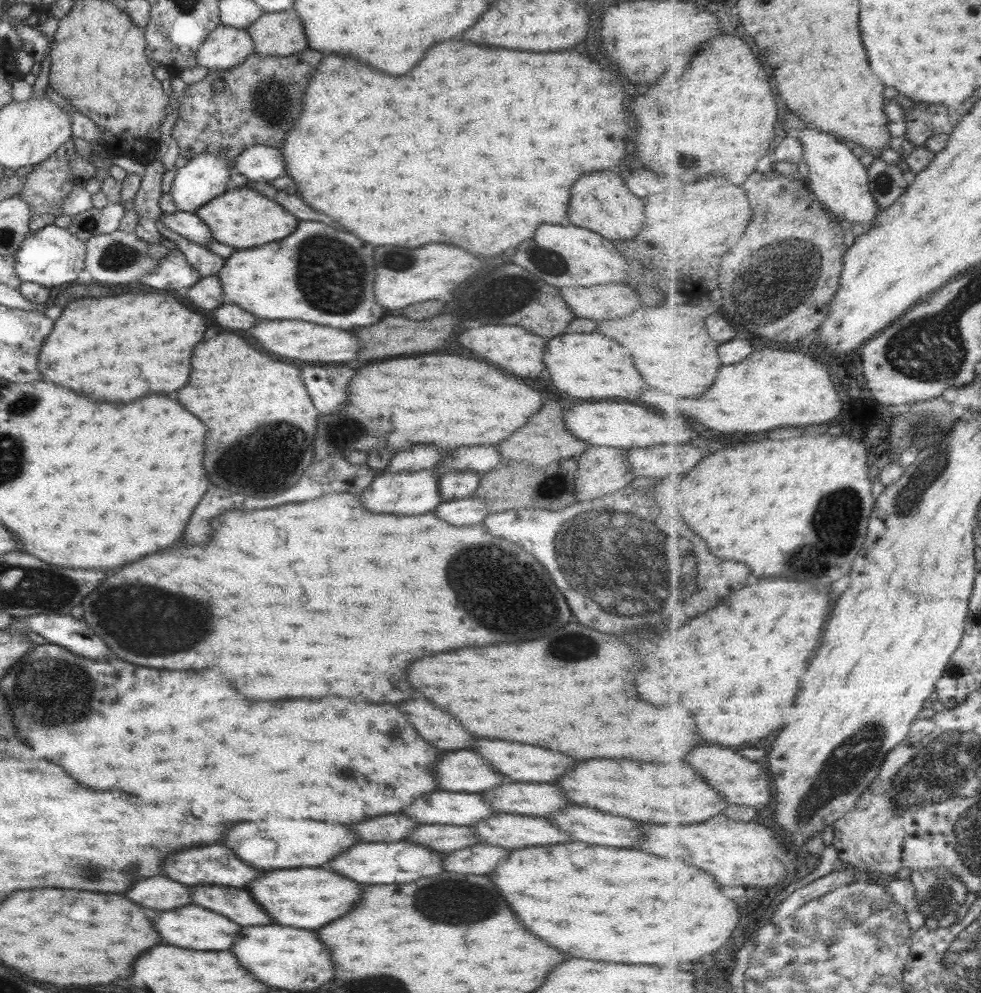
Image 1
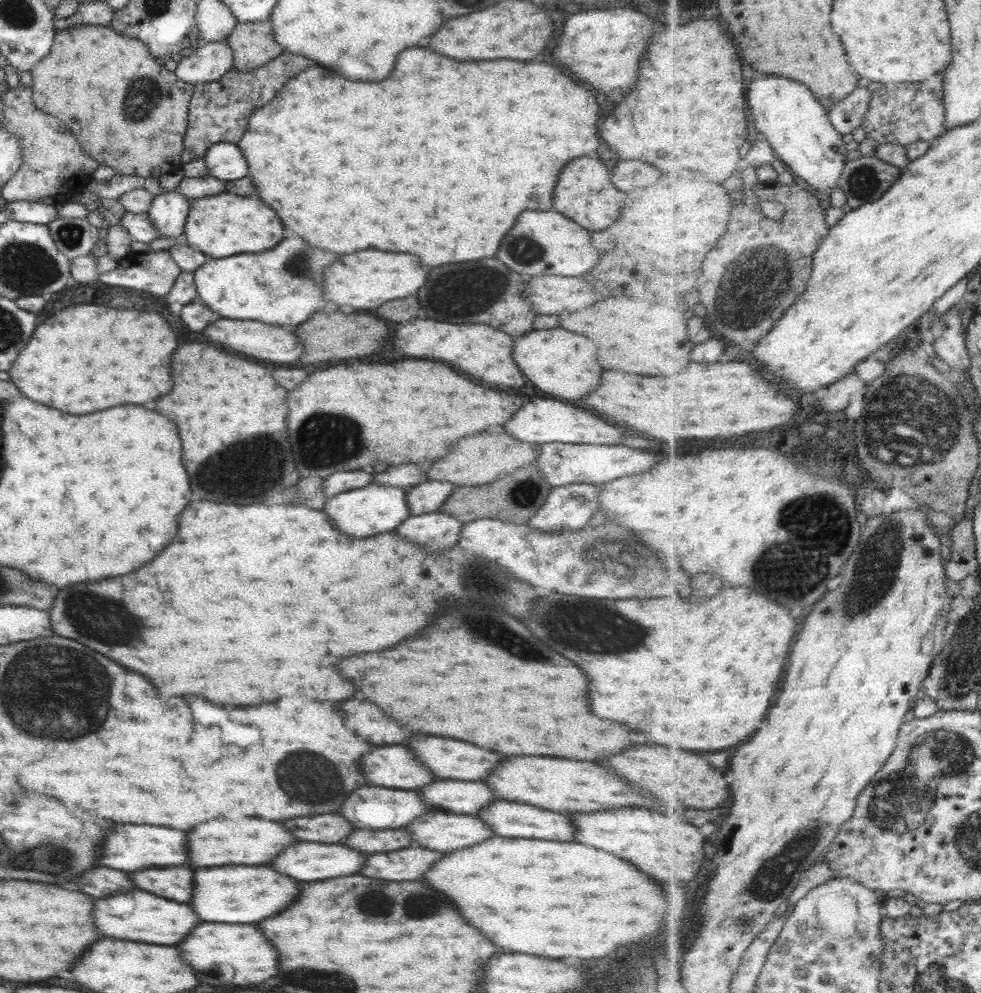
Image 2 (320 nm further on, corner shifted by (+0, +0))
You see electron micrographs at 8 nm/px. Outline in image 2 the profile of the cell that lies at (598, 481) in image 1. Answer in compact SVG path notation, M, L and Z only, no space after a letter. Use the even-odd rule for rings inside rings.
M575 483L567 486L551 487L545 502L528 520L528 525L539 532L581 530L592 514L598 510L598 486Z

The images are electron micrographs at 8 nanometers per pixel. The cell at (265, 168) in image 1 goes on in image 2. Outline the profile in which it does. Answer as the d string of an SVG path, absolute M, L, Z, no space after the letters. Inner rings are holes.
M216 142L203 153L202 163L208 175L221 181L234 181L247 174L247 163L236 144Z

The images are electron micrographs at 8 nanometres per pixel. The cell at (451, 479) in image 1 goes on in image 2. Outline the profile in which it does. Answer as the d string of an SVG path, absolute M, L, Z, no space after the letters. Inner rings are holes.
M440 479L425 480L406 489L405 502L408 516L419 516L438 511L454 484L453 481L441 481Z

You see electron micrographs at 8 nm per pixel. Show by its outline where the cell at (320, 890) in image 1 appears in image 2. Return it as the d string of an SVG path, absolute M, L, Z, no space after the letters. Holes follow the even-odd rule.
M217 866L193 872L193 894L187 902L201 922L253 924L283 910L295 896L295 882L265 866Z

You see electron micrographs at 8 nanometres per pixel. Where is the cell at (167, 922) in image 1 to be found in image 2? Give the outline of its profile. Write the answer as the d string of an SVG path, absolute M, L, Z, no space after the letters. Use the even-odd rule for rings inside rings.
M135 888L129 892L119 892L117 902L119 902L119 910L115 908L115 904L111 906L109 898L97 898L91 910L97 932L109 938L117 938L117 940L173 946L199 922L189 906L177 904L165 898L157 898L153 894L145 894Z

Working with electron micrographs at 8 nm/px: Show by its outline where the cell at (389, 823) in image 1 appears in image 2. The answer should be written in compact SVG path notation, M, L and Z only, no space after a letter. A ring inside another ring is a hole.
M317 814L309 818L289 818L281 822L289 834L299 842L323 842L323 844L342 844L342 840L353 829L347 819L335 814Z

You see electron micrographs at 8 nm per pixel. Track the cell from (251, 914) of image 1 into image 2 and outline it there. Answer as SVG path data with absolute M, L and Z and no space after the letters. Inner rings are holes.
M167 866L155 870L141 870L127 874L135 888L159 894L173 902L187 902L191 896L191 870L185 866Z

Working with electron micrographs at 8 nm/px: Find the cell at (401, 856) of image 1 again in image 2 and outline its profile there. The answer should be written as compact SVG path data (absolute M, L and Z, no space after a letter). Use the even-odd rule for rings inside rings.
M297 842L295 846L287 846L281 854L271 860L271 868L279 874L285 874L297 882L315 882L335 876L355 874L364 863L365 855L358 850L351 850L342 844L317 844L317 842Z

